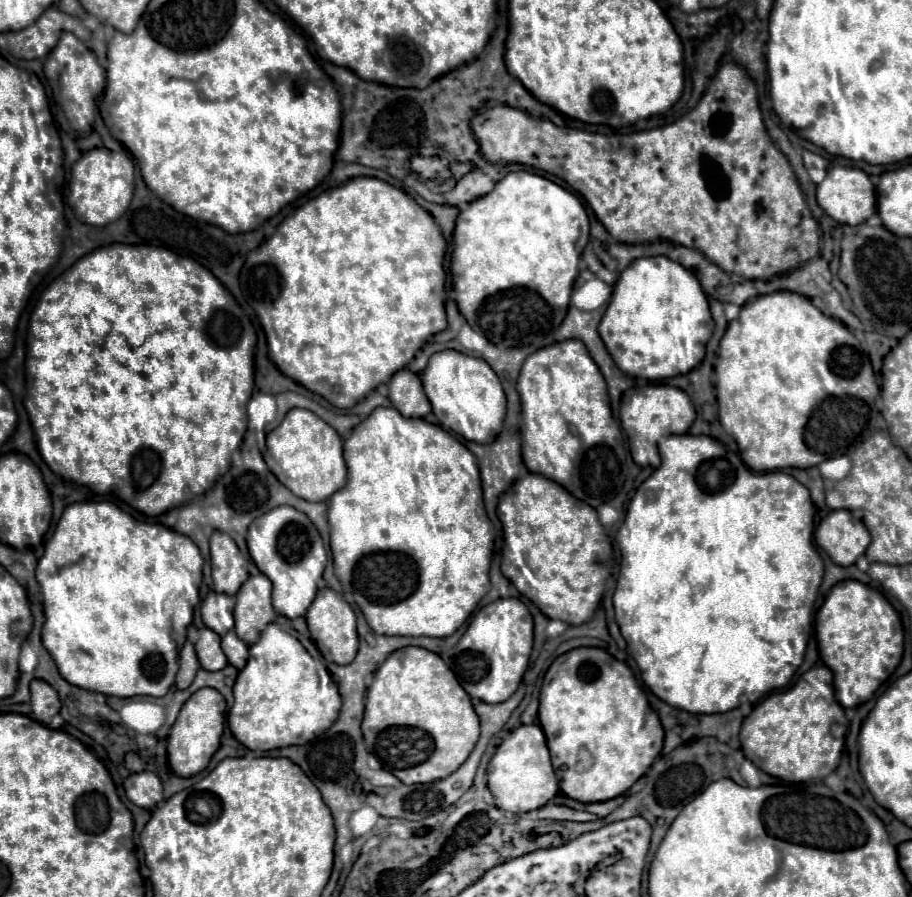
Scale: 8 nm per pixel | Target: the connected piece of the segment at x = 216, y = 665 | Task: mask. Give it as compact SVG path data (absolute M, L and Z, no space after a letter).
M203 627L199 633L201 633L201 637L195 643L195 651L197 651L201 667L207 671L223 669L227 665L227 657L221 649L221 637L207 627Z

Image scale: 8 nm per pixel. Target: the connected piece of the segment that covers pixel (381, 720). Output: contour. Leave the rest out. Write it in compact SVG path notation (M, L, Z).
M403 647L391 653L375 671L373 683L367 689L365 719L361 729L367 749L375 757L379 753L383 767L405 785L415 785L443 779L465 763L479 739L479 717L471 705L471 697L465 693L465 689L461 689L453 671L437 653L421 647Z

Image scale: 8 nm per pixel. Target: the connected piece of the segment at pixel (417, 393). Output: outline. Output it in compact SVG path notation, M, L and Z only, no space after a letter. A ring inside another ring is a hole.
M401 369L393 375L389 383L389 401L399 413L405 413L405 417L423 419L427 413L431 413L431 405L425 397L421 379L409 369Z

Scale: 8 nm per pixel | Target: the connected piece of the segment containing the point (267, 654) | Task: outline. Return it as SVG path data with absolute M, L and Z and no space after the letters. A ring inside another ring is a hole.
M271 623L261 633L259 641L249 647L249 661L237 675L233 687L235 705L229 711L227 723L235 739L247 749L273 751L289 745L307 745L335 721L317 715L315 695L319 691L319 683L335 683L323 663L323 655L309 637L299 635L295 629L289 629L289 633L279 629L277 623Z

